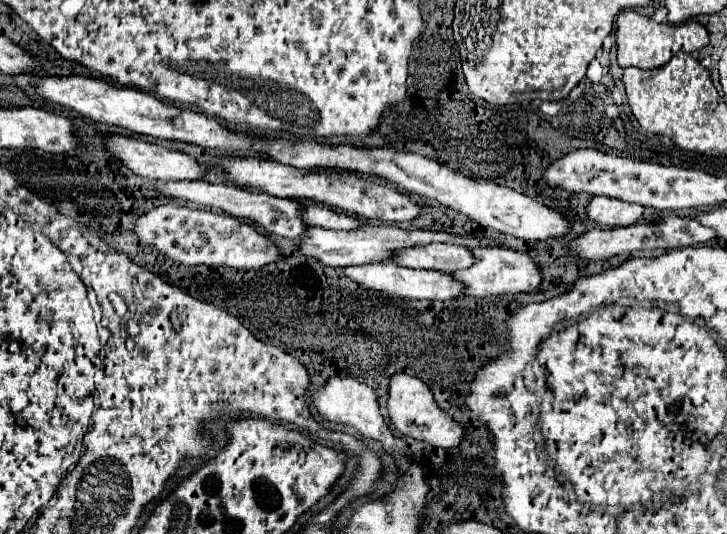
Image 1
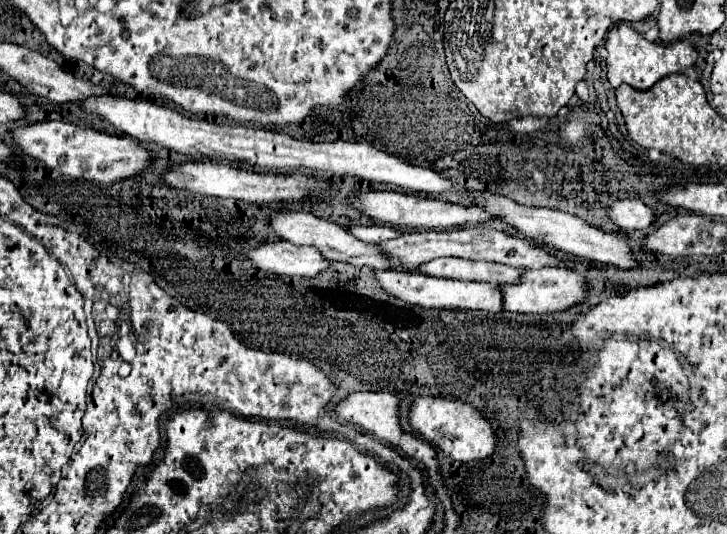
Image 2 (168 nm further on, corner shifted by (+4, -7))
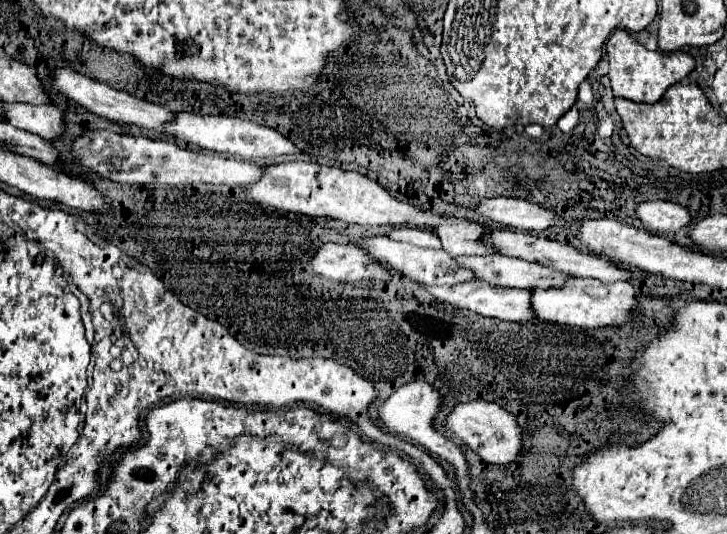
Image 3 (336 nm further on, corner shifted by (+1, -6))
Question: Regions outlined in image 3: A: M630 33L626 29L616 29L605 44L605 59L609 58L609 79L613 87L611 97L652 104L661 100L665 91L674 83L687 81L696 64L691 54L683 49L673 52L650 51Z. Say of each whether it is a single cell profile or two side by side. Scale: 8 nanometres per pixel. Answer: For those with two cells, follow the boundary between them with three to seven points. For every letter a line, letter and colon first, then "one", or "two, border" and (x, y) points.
A: one

